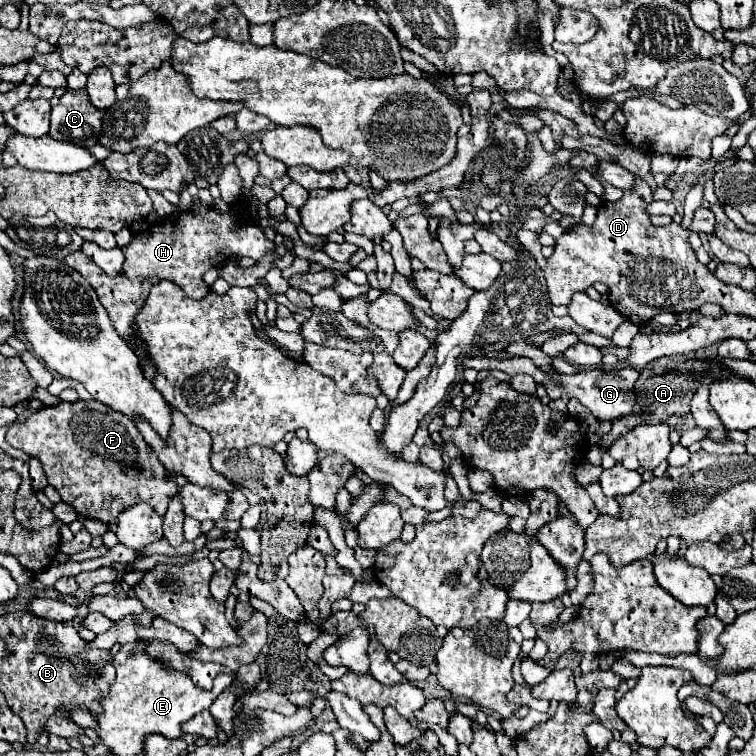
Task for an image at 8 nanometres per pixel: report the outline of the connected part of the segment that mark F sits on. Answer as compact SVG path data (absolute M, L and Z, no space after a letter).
M78 400L74 404L62 402L56 406L40 408L32 412L26 420L8 426L6 442L14 448L24 450L32 458L40 460L48 484L56 488L62 502L70 504L82 518L94 518L104 524L116 524L118 514L138 502L150 504L162 516L166 512L168 502L174 498L178 490L178 488L168 488L168 486L178 486L178 482L172 474L166 472L166 468L162 468L160 460L142 438L136 424L128 416L114 412L112 408L106 408L96 400Z

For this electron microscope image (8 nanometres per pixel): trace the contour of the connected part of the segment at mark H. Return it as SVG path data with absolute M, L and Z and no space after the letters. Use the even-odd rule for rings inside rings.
M212 208L212 210L208 212L208 216L198 216L198 214L192 214L192 212L182 212L182 214L168 216L168 218L164 220L164 224L158 222L158 224L150 226L146 232L136 234L136 236L130 240L130 244L124 248L126 262L124 262L124 268L122 268L122 270L118 272L118 276L114 276L114 278L110 278L102 268L98 268L98 266L94 264L94 260L86 258L80 250L68 254L68 256L64 258L64 262L66 262L70 268L78 270L78 272L96 288L96 294L98 294L102 306L106 308L106 312L108 312L108 316L110 316L110 320L112 320L116 332L126 340L128 334L134 334L134 318L136 318L138 310L144 306L146 296L148 296L148 290L150 290L156 282L160 282L162 279L174 282L174 284L178 284L188 296L194 300L200 300L200 298L204 298L204 296L210 292L210 288L208 288L204 282L200 282L202 276L204 276L204 272L206 272L208 268L212 268L212 266L216 266L216 264L224 264L224 262L228 262L228 260L234 258L234 256L240 256L240 258L242 258L242 256L248 256L248 258L254 258L254 260L258 262L260 258L264 258L264 254L272 252L274 248L276 248L276 244L264 236L264 232L262 232L262 228L260 228L258 224L254 224L250 218L246 218L246 212L234 212L234 214L230 216L230 214L222 214L220 210Z

